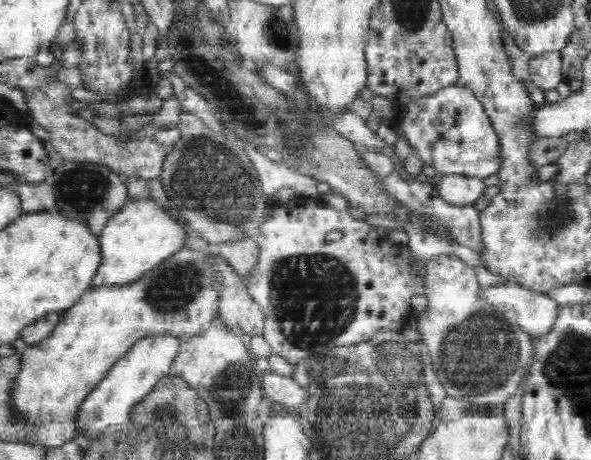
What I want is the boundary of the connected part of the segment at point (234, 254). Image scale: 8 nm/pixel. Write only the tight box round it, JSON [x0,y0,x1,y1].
[215,239,259,280]

